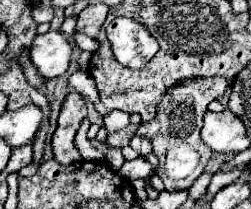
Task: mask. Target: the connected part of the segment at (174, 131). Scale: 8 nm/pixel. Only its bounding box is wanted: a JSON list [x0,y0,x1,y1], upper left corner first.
[138,77,230,191]

